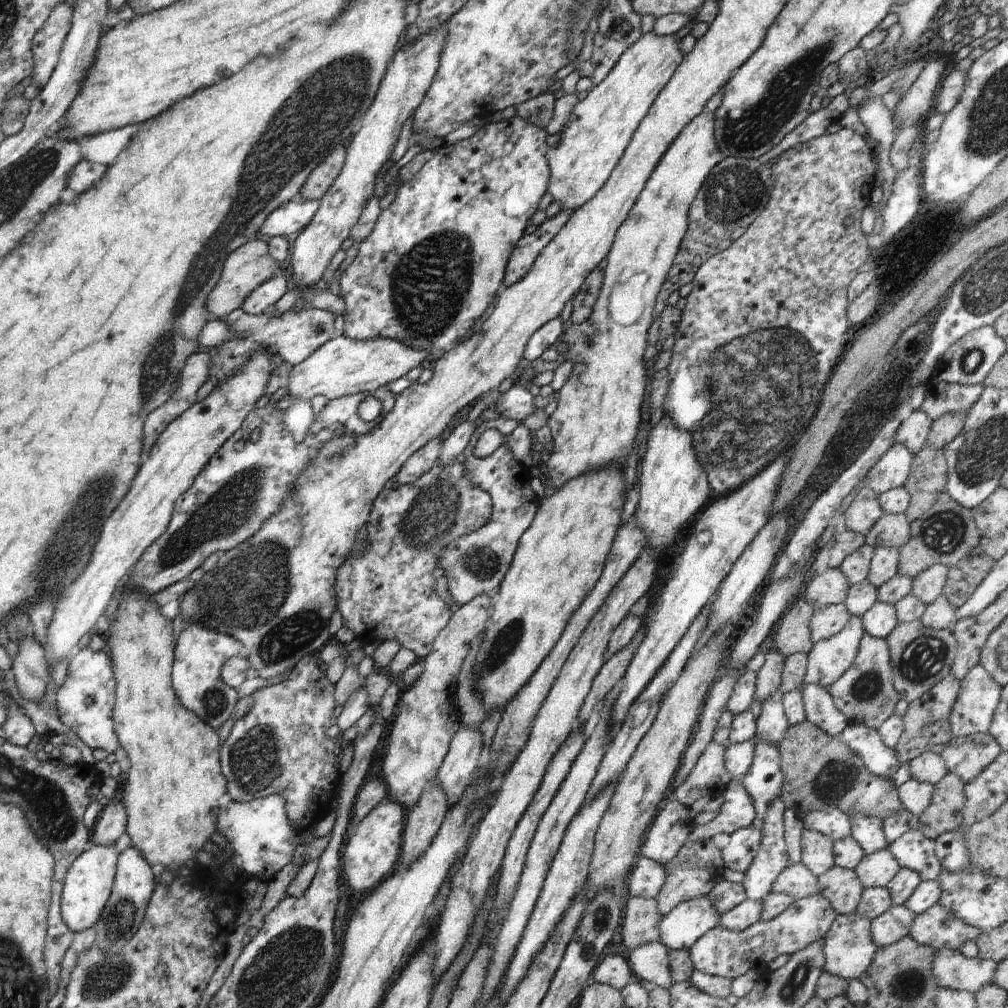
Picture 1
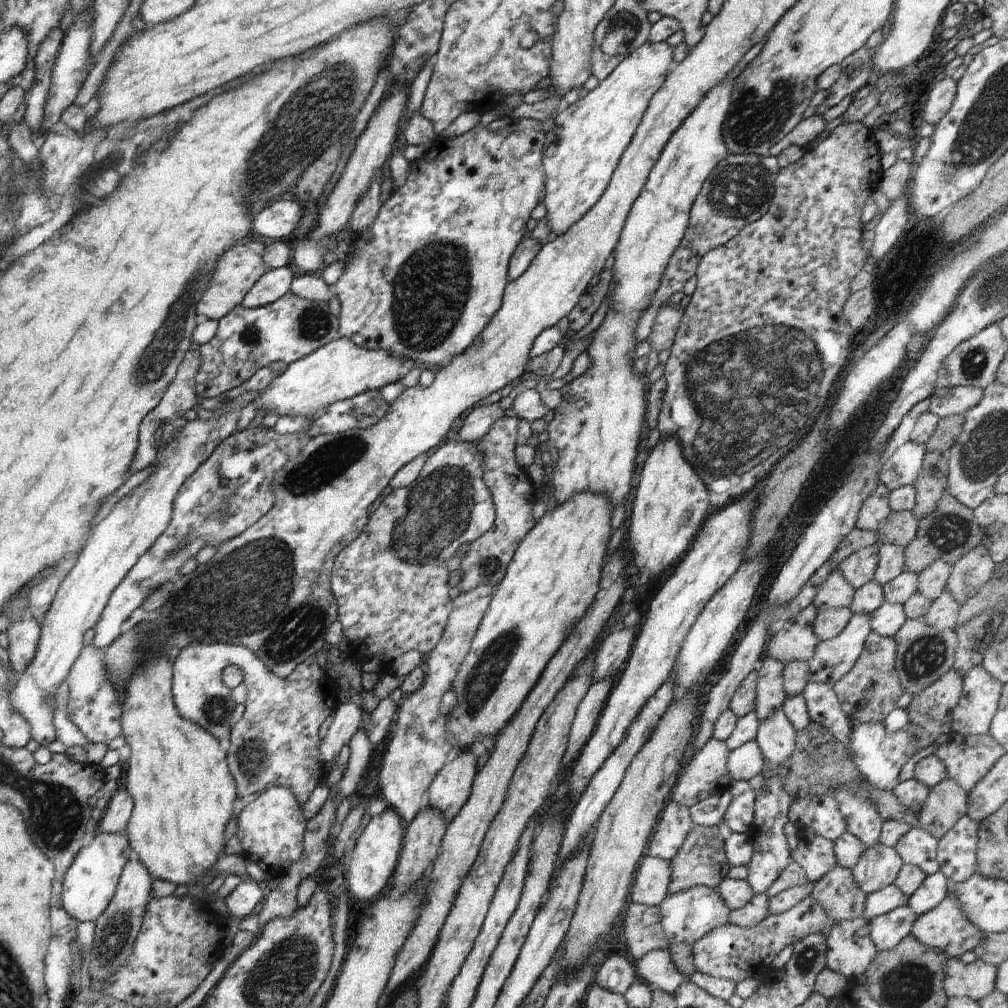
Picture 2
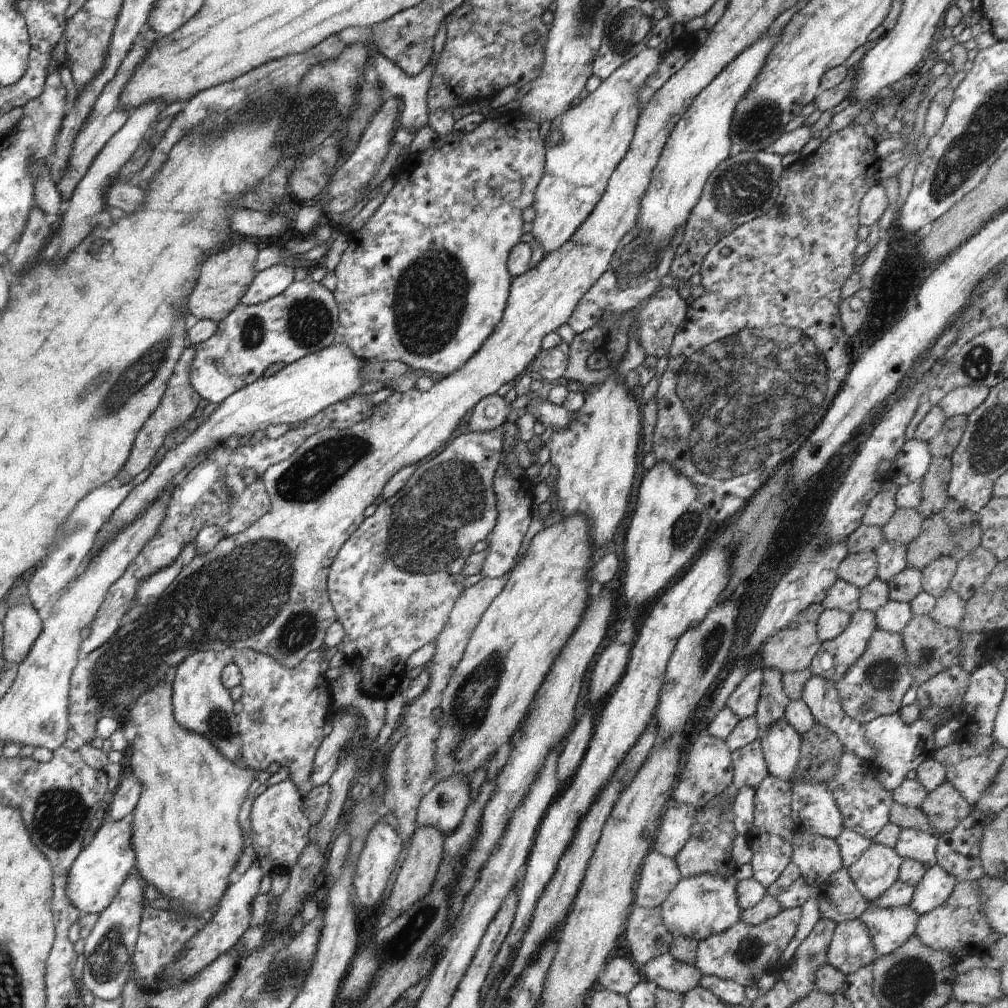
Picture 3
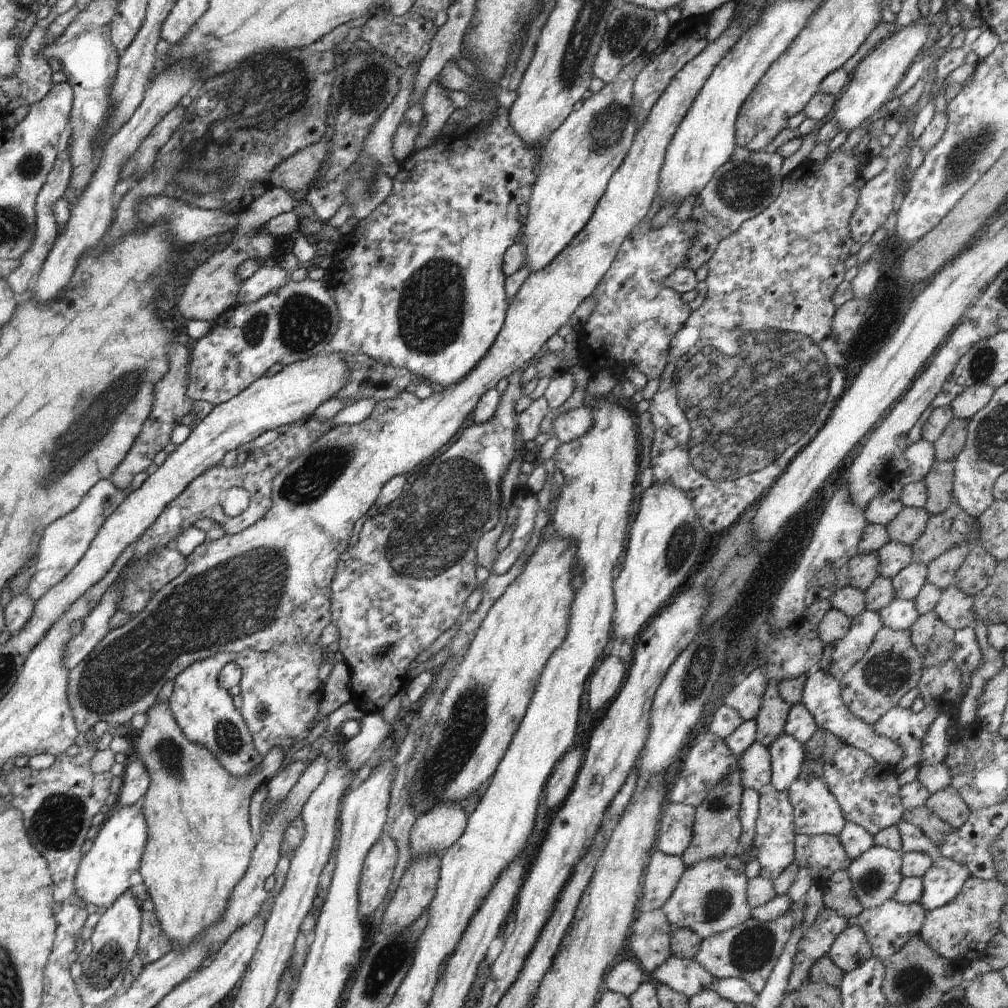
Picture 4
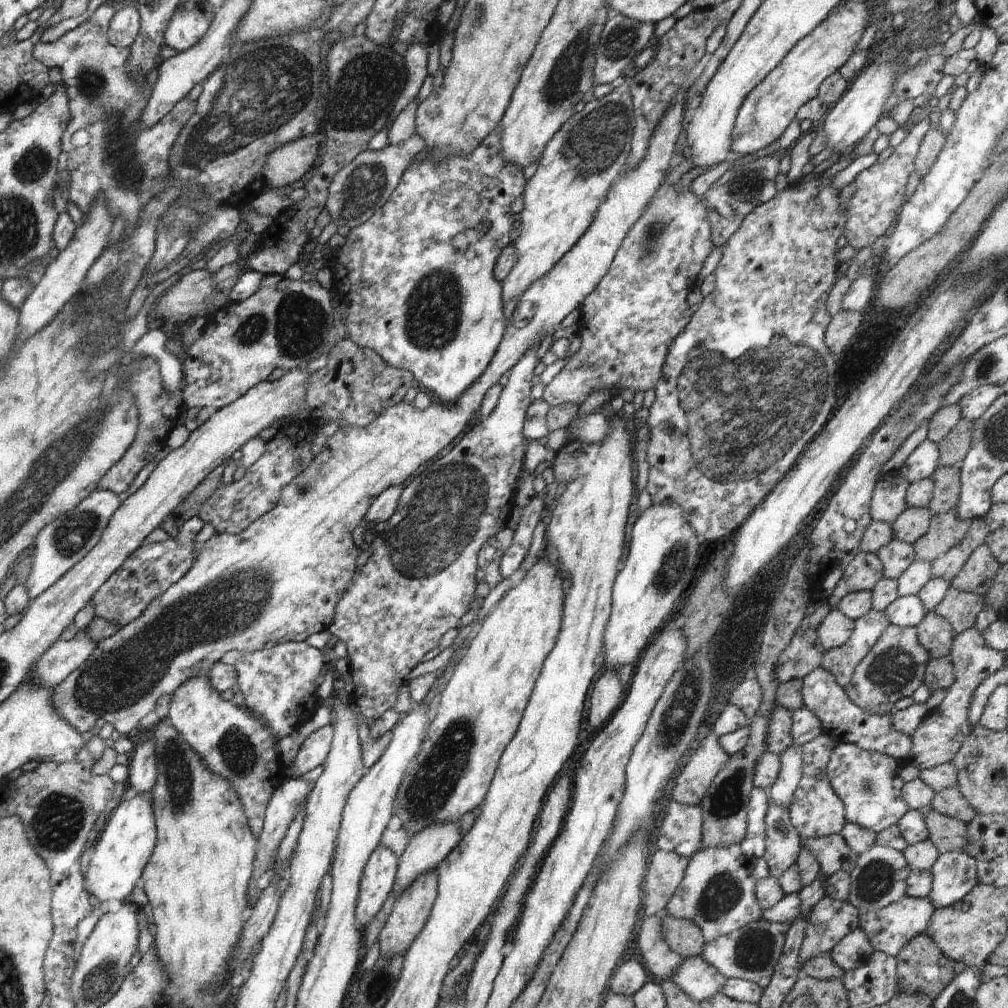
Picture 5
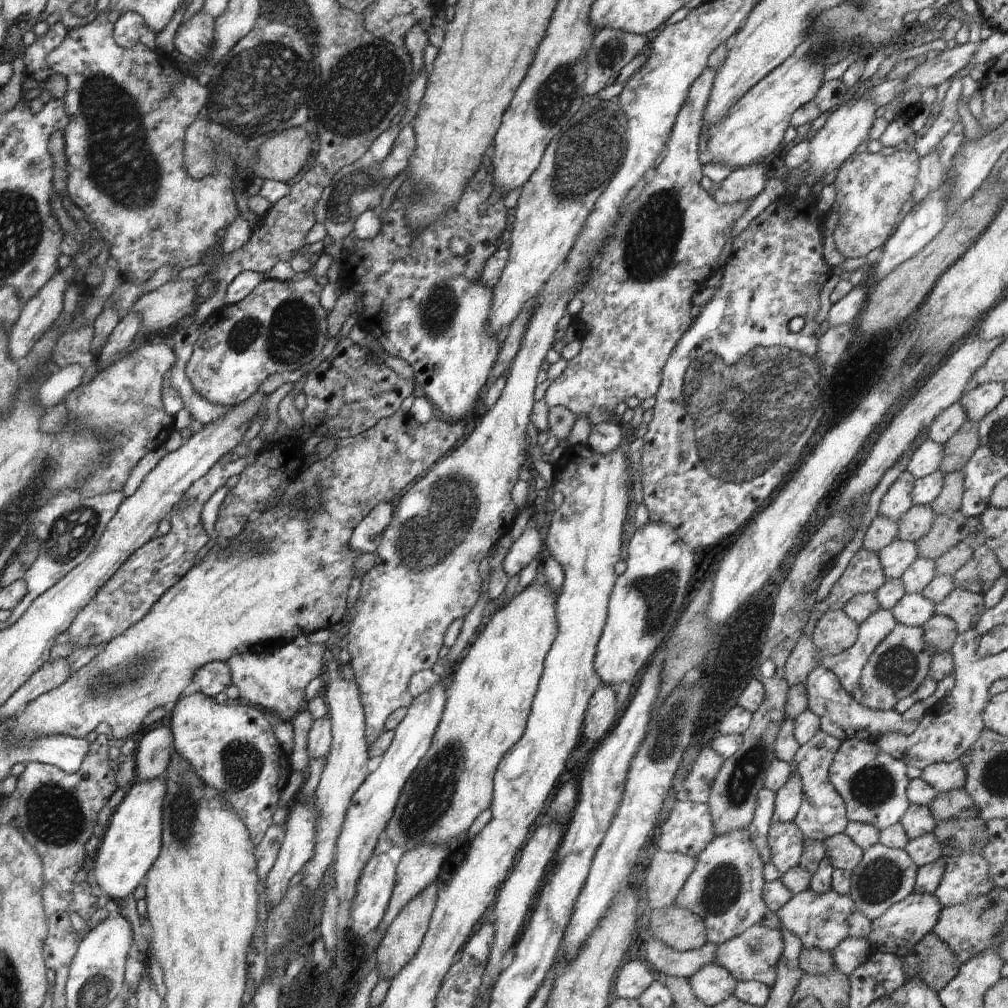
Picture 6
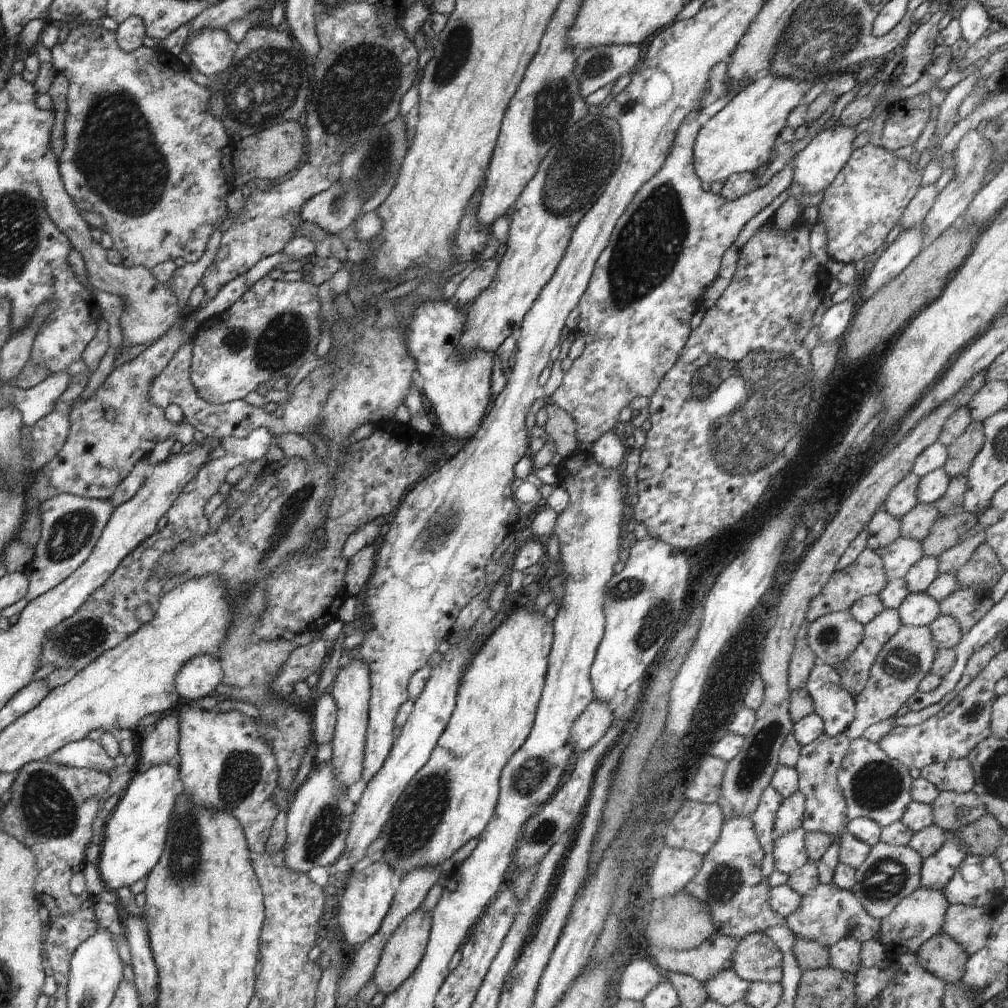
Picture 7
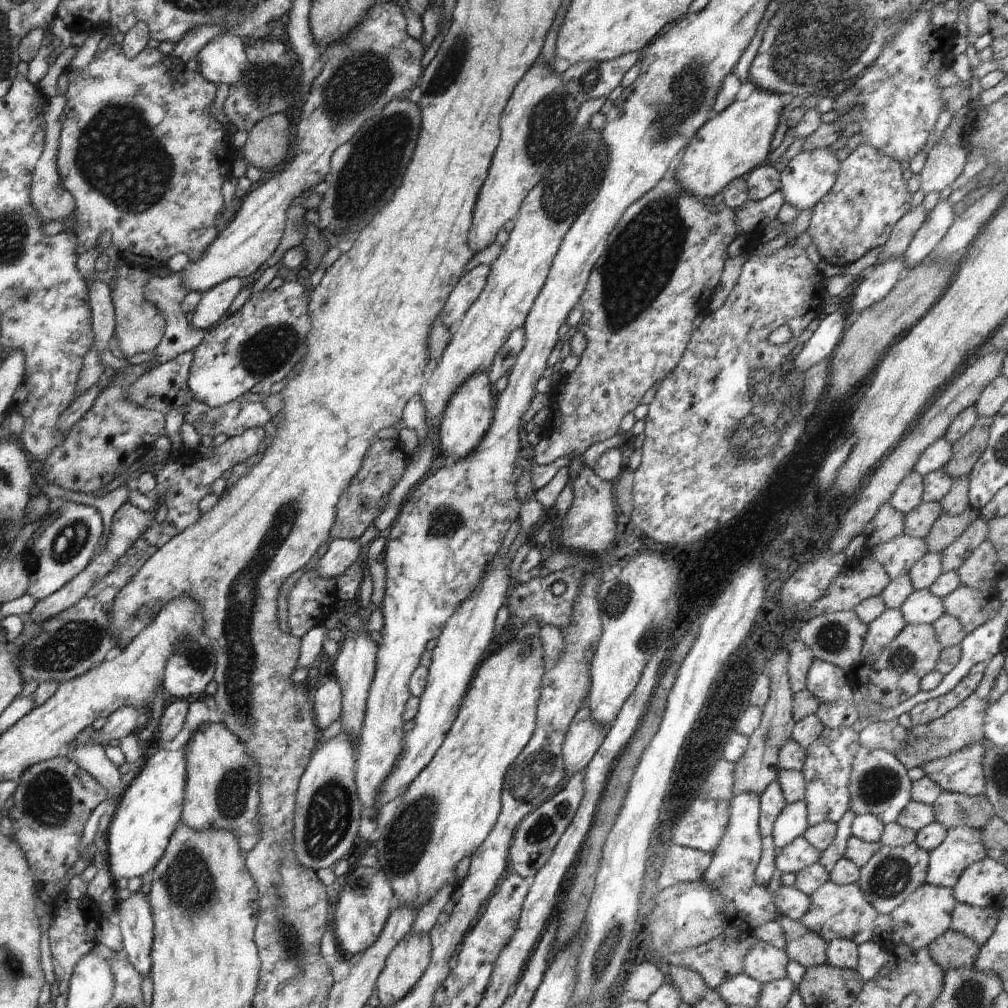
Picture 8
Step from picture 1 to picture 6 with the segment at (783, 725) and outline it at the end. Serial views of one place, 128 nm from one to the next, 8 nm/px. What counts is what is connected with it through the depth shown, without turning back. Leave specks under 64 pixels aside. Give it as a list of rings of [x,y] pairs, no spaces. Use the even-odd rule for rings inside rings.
[[[790,762],[790,766],[792,767],[792,776],[790,776],[790,780],[786,780],[786,785],[776,792],[775,798],[775,818],[782,822],[793,822],[802,804],[803,790],[800,776],[796,774],[794,762]]]

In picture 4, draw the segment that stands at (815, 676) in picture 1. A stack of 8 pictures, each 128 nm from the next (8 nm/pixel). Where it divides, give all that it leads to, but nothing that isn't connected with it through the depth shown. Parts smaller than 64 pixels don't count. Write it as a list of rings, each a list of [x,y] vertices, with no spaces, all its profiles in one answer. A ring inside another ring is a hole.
[[[868,609],[851,621],[852,626],[844,638],[824,645],[820,662],[816,666],[817,670],[830,674],[837,681],[842,680],[854,663],[866,654],[876,633],[883,626],[880,615]]]

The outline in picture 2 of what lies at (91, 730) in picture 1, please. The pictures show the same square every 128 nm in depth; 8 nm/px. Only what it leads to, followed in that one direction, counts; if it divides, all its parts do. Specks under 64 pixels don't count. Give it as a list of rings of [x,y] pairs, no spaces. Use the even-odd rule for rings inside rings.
[[[94,645],[85,646],[78,655],[78,660],[70,668],[66,682],[68,696],[70,696],[66,705],[68,720],[88,738],[88,742],[102,742],[110,746],[121,734],[121,706],[117,690],[106,674],[104,648],[96,648]]]

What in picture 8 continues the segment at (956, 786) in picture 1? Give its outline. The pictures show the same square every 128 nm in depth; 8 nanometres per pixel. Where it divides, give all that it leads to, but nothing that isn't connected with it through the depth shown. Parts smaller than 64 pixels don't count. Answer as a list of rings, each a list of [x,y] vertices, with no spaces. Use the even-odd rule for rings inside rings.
[[[950,791],[938,795],[933,804],[933,815],[947,830],[959,825],[980,829],[995,816],[994,808],[984,795],[968,796]]]

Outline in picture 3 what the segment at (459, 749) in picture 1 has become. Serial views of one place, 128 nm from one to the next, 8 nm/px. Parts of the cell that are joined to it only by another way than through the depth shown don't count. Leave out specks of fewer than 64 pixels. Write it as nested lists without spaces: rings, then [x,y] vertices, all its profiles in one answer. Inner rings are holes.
[[[451,776],[423,796],[417,811],[416,829],[433,827],[444,837],[452,834],[462,823],[472,802],[468,776]]]

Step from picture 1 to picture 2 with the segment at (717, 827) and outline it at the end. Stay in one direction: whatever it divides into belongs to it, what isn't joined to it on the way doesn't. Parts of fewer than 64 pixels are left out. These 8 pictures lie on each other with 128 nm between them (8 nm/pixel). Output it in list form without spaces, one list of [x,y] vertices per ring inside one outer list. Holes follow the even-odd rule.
[[[732,780],[728,791],[733,800],[722,822],[728,825],[732,833],[747,833],[755,816],[757,789],[754,783]]]

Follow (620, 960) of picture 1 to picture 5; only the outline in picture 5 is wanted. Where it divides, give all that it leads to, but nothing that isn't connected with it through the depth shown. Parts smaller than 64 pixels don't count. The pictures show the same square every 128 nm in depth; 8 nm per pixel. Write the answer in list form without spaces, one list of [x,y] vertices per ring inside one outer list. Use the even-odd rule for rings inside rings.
[[[630,959],[622,962],[609,982],[609,993],[618,995],[626,995],[632,997],[635,992],[638,992],[646,982],[651,979],[650,973],[646,971],[640,962]]]

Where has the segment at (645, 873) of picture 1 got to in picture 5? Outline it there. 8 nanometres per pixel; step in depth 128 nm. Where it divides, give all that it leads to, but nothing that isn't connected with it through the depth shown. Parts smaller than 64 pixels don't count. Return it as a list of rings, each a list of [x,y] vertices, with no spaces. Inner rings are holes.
[[[658,850],[649,859],[648,874],[643,882],[644,904],[641,909],[645,917],[657,915],[667,907],[690,862],[690,858]]]

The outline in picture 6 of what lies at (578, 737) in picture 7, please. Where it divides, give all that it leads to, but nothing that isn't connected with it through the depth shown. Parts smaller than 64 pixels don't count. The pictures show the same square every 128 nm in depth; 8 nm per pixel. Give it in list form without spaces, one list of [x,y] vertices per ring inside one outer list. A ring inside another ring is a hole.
[[[603,684],[588,701],[583,736],[592,742],[599,742],[613,728],[618,719],[616,712],[616,694],[610,686]]]

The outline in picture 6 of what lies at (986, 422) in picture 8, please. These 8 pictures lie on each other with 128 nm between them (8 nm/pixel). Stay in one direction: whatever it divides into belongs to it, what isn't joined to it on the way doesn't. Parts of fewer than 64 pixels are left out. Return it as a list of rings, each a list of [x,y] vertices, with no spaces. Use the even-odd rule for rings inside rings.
[[[967,419],[962,428],[943,445],[944,458],[940,470],[944,473],[962,471],[980,442],[979,422]]]

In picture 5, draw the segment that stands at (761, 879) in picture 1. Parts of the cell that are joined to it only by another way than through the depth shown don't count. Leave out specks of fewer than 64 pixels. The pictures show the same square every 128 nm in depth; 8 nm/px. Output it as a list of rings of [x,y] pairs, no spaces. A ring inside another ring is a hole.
[[[770,802],[764,818],[766,840],[764,860],[770,877],[779,878],[798,860],[803,849],[802,838],[792,826],[789,810]]]

